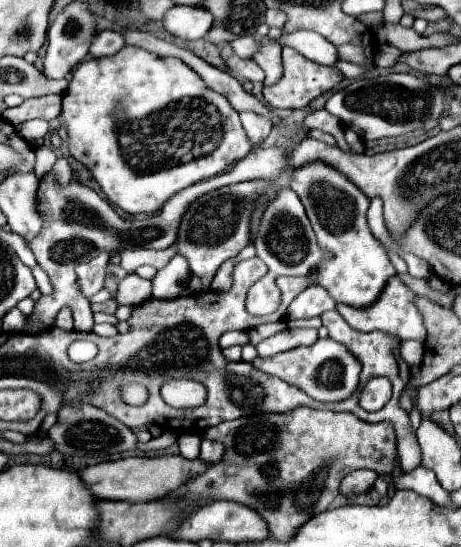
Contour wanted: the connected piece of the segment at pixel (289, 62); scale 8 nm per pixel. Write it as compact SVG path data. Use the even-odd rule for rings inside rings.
M283 47L283 77L269 87L263 87L263 97L267 101L269 107L277 107L277 109L301 109L307 107L315 97L335 89L339 85L339 71L335 67L323 67L317 65L315 61L303 57L301 53L297 53L291 47Z

